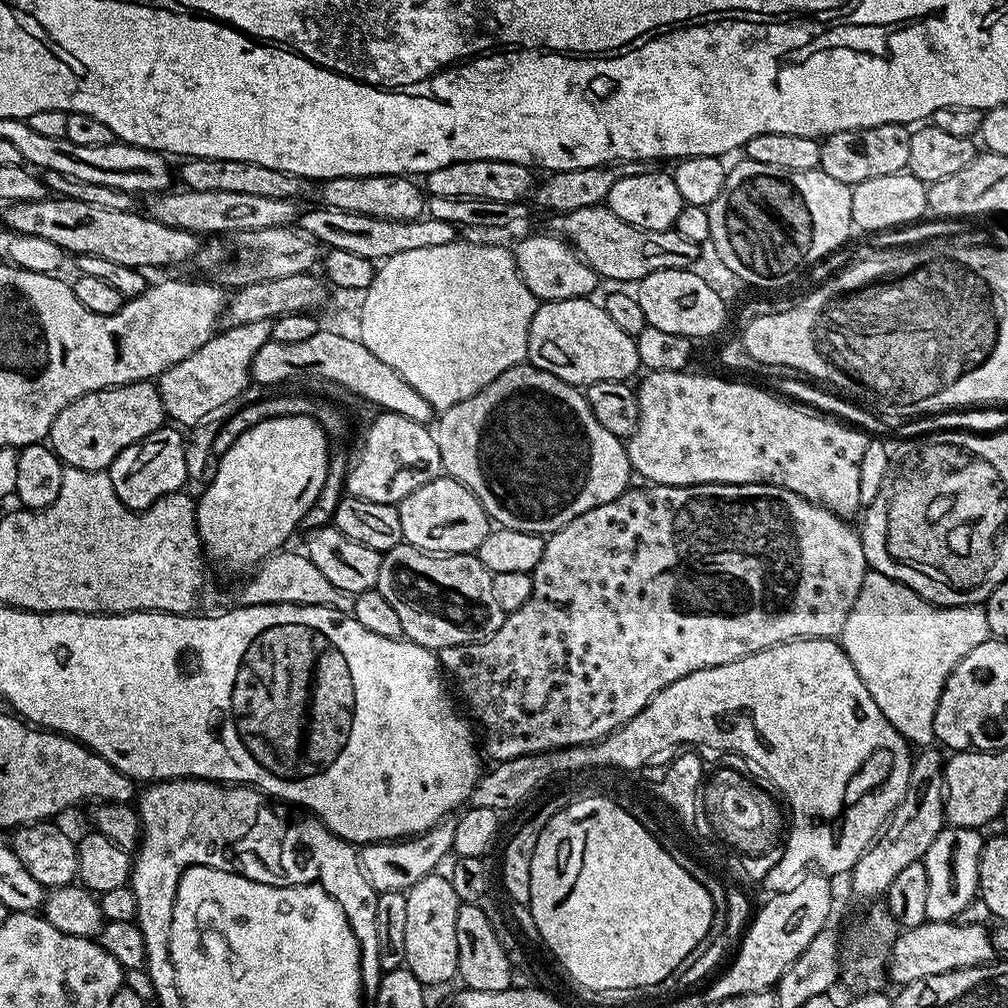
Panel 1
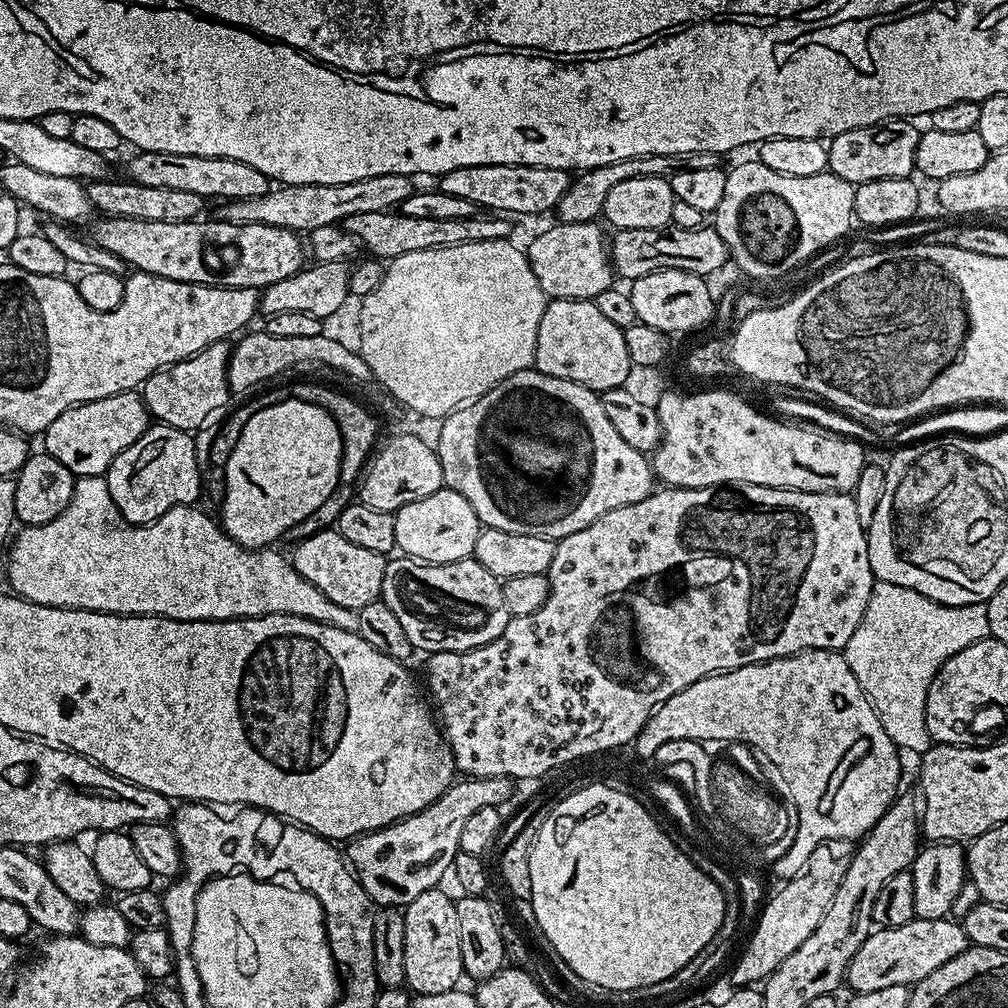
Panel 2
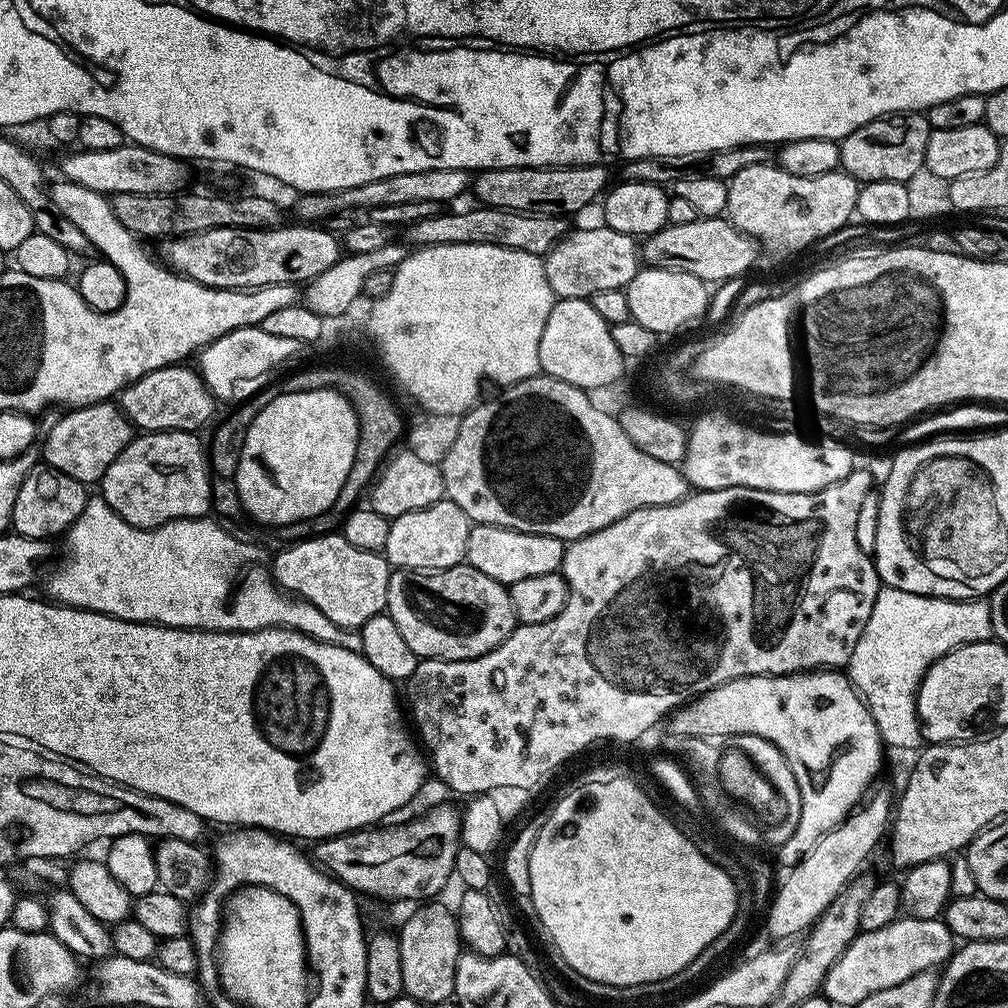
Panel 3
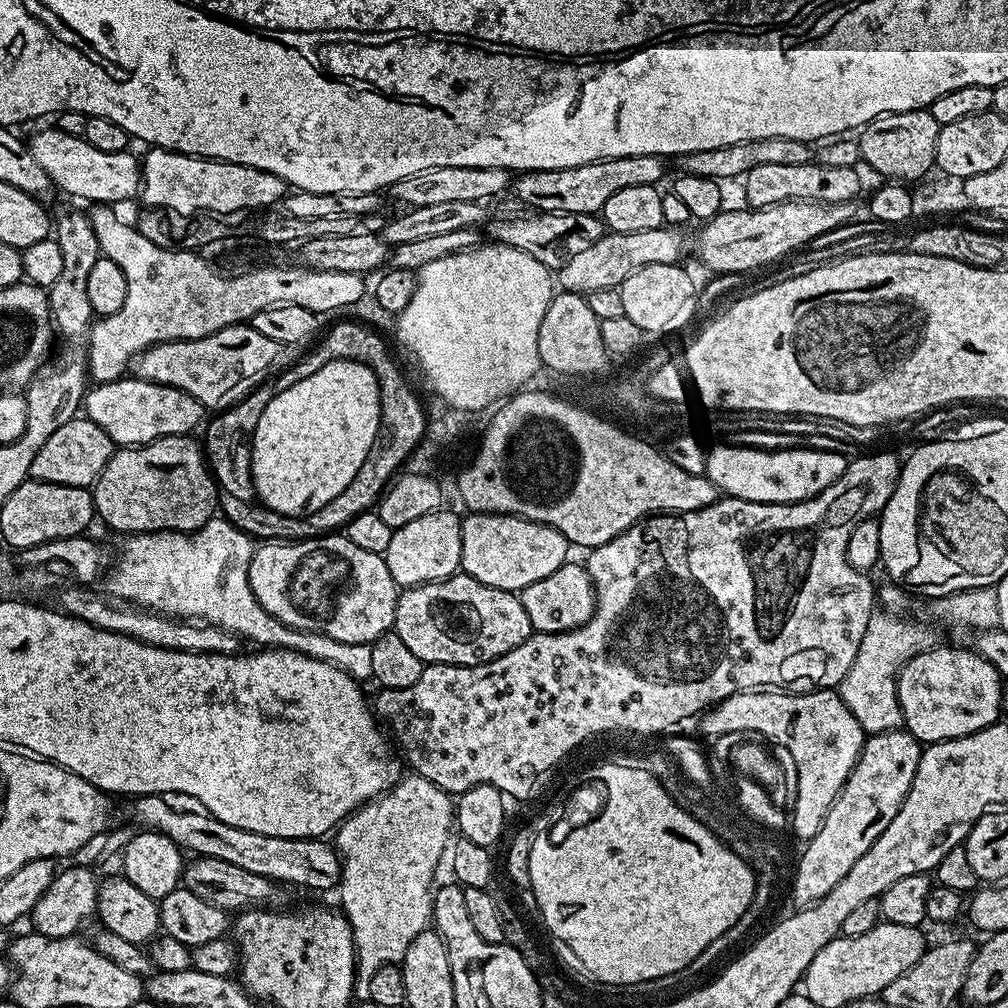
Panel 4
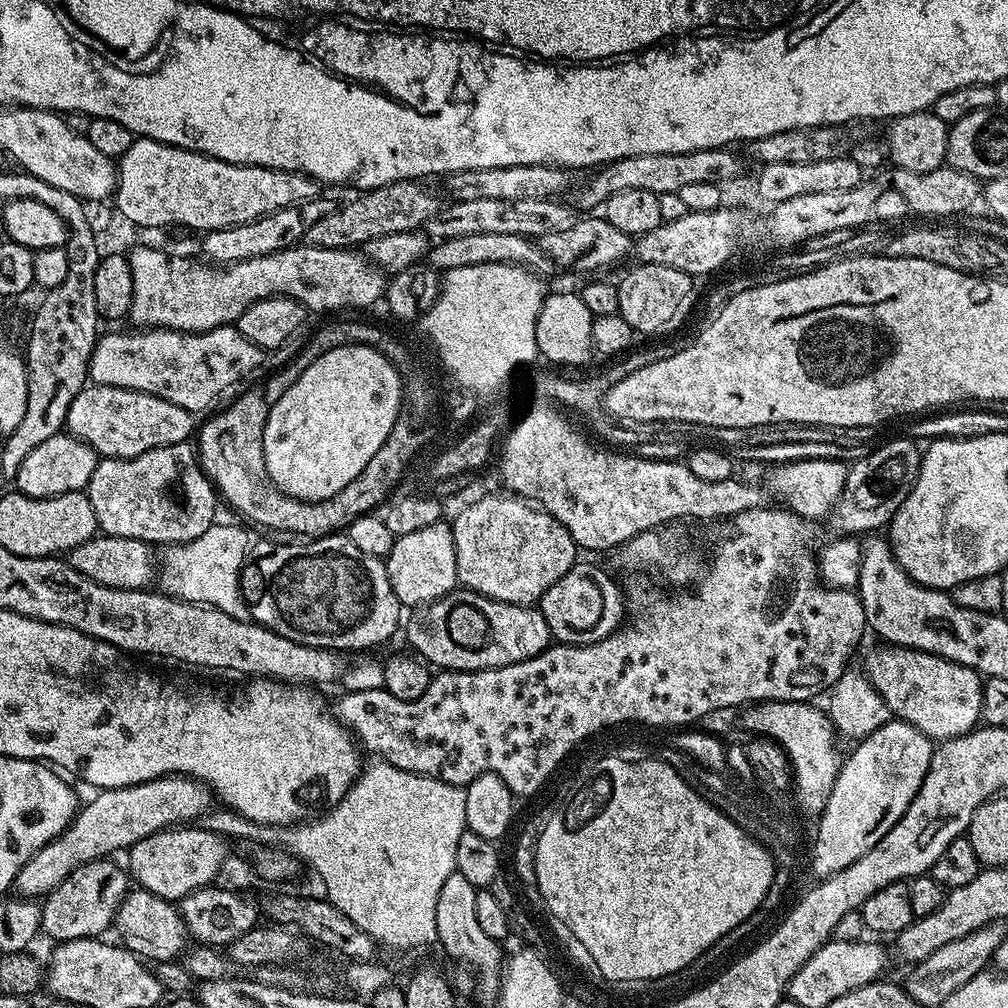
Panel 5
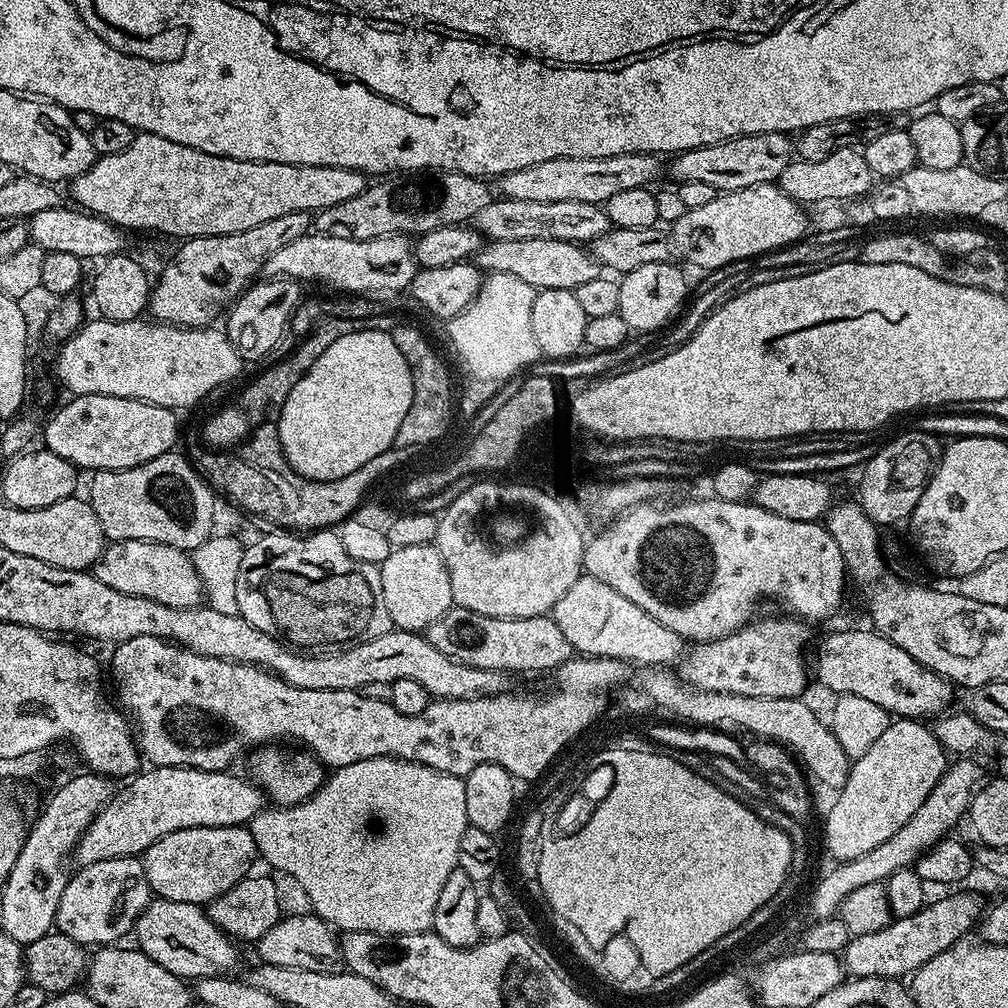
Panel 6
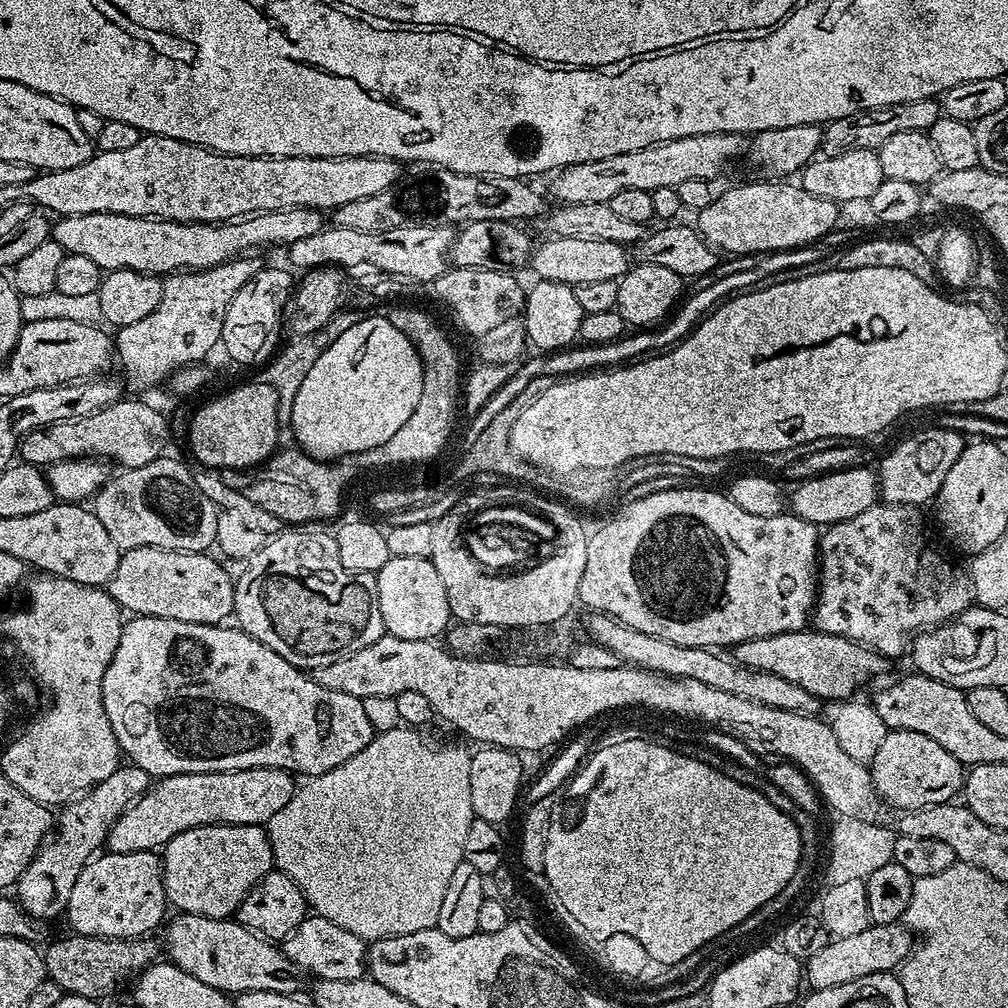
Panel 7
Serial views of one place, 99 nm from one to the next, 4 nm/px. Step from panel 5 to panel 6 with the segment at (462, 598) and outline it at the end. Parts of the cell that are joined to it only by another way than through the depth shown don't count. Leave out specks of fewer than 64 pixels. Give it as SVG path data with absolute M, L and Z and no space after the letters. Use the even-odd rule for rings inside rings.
M453 606L426 629L426 639L432 643L434 650L442 650L442 654L446 654L451 660L505 674L551 673L573 655L570 642L566 642L562 630L558 630L558 622L554 622L551 615L534 618L490 618L474 610Z

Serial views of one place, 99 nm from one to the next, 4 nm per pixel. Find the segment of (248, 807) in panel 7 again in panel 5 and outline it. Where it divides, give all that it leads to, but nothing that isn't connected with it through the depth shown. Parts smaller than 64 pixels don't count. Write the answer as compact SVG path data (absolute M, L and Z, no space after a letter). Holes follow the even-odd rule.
M159 776L157 780L142 782L125 788L106 788L95 793L88 805L81 807L76 819L52 843L42 846L38 854L22 866L16 875L14 892L20 898L43 898L52 892L78 866L86 862L111 857L112 852L123 853L139 840L165 828L184 826L199 821L209 811L214 796L201 781L187 776Z

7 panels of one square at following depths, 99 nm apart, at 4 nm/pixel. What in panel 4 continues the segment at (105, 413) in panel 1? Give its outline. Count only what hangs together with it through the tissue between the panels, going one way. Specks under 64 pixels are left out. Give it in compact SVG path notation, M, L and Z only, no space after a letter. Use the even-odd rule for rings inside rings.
M87 418L71 420L55 434L50 434L48 441L42 445L42 450L38 450L38 455L34 457L31 479L91 489L102 474L106 462L110 462L113 451L112 439L106 430L102 430L102 426Z

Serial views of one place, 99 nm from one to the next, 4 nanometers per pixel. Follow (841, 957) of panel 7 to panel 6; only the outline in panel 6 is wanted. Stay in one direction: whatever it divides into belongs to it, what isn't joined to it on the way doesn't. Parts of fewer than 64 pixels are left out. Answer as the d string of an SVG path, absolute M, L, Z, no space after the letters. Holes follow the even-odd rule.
M962 890L953 891L952 893L956 892L953 896L944 896L941 900L934 901L933 904L932 901L925 903L924 908L918 910L918 914L910 914L910 918L902 918L901 920L893 918L889 924L882 926L882 930L878 930L874 934L851 937L842 953L845 973L852 978L857 976L882 976L885 980L908 978L919 968L926 966L926 962L930 962L934 958L938 958L938 954L950 950L952 945L965 939L971 933L968 931L975 926L976 919L978 919L978 924L982 916L979 898L972 892L958 891Z

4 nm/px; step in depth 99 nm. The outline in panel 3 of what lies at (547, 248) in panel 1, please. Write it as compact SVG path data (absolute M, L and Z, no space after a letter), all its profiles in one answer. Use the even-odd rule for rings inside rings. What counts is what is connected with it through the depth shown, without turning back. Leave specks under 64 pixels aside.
M607 226L569 231L543 257L546 279L556 298L587 300L598 290L627 289L642 267L642 252L637 237L622 234Z

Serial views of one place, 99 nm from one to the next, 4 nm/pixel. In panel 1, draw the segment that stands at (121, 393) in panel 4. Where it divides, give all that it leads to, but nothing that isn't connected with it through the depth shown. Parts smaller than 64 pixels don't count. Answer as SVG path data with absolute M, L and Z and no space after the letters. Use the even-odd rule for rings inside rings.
M272 321L246 322L246 326L234 326L217 331L206 343L198 346L190 358L182 358L173 368L167 368L158 377L158 387L165 417L177 425L195 426L215 417L219 408L231 400L239 401L250 387L254 354L272 339Z

